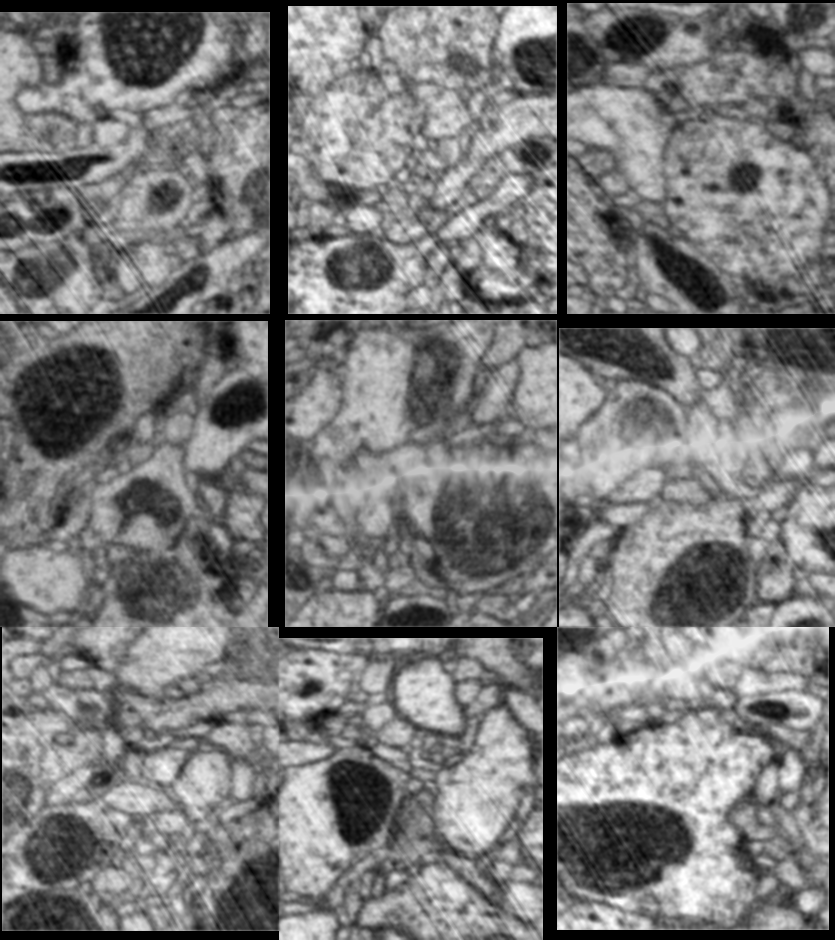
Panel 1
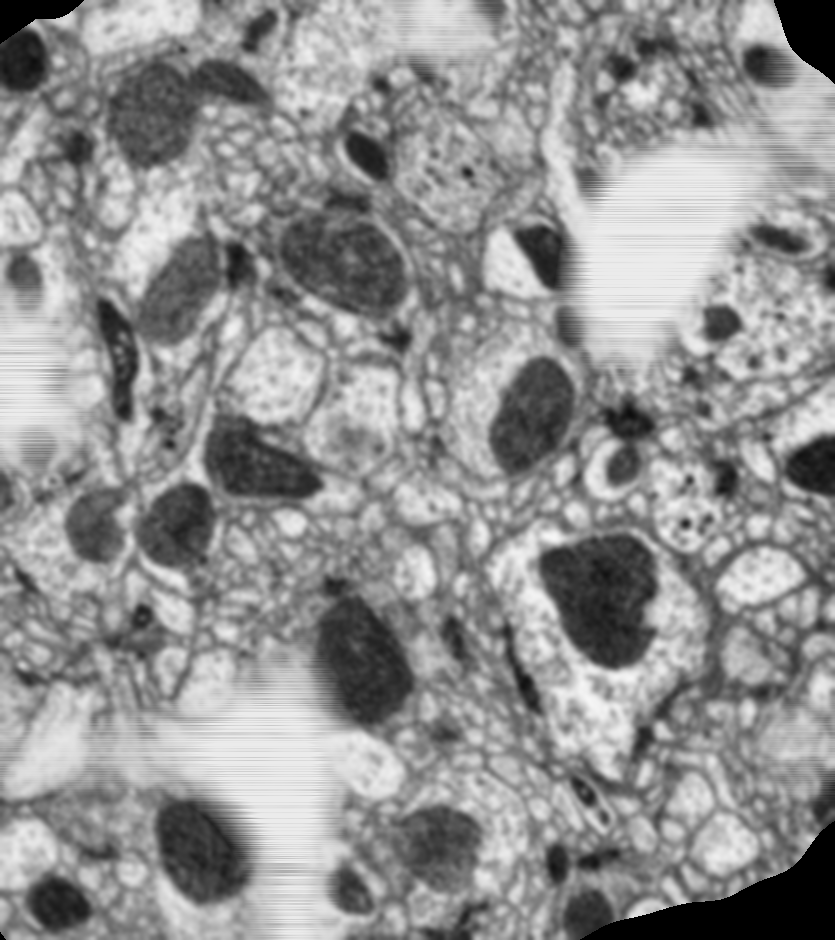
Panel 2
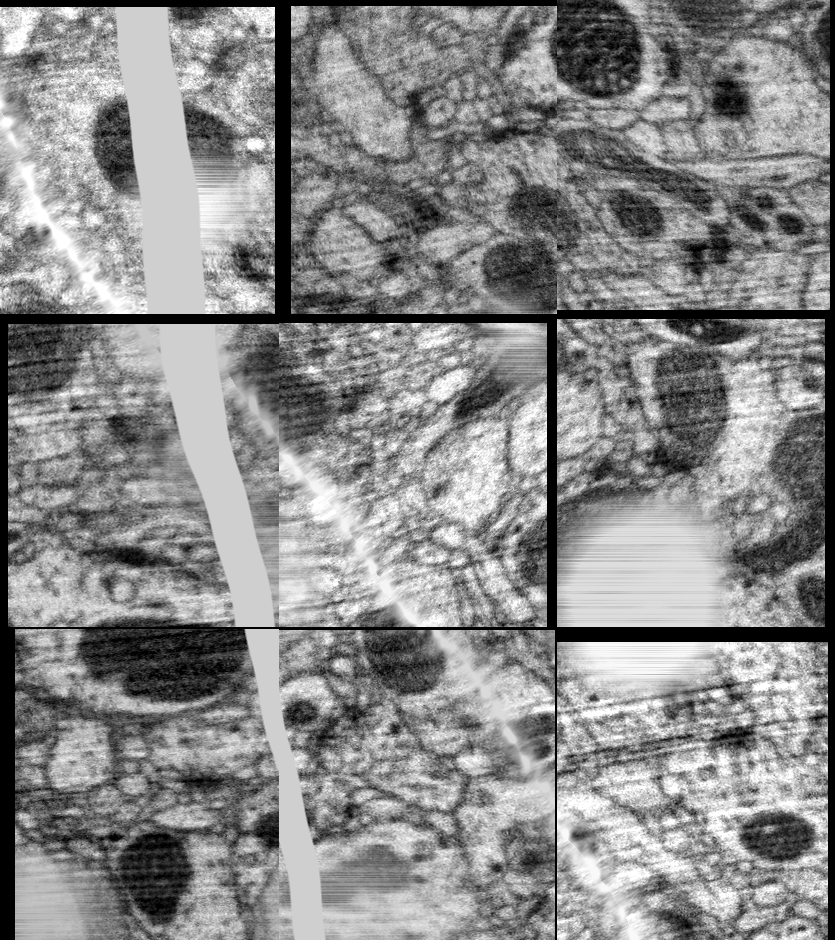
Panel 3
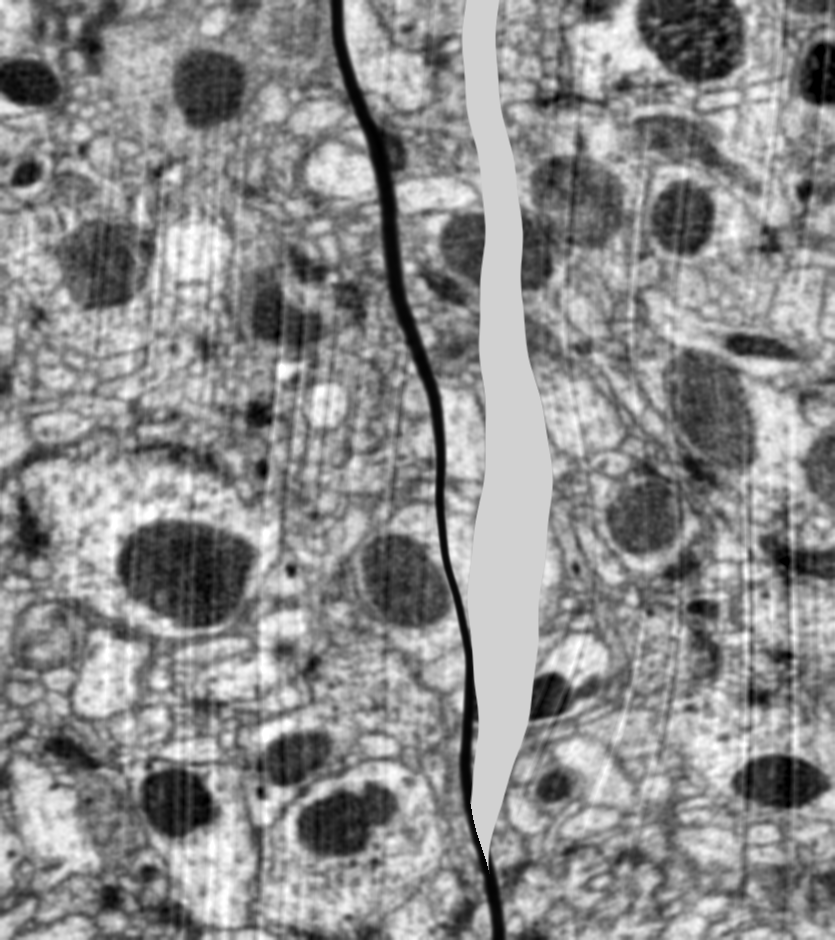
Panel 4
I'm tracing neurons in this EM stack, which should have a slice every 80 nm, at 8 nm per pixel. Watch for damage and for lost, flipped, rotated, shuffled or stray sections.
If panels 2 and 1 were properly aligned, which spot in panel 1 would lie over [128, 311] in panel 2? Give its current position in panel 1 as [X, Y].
[404, 336]

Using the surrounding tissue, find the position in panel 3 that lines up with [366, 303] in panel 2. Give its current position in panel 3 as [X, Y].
[535, 533]

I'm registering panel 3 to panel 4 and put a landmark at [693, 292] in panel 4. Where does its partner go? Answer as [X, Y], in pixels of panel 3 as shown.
[674, 285]

